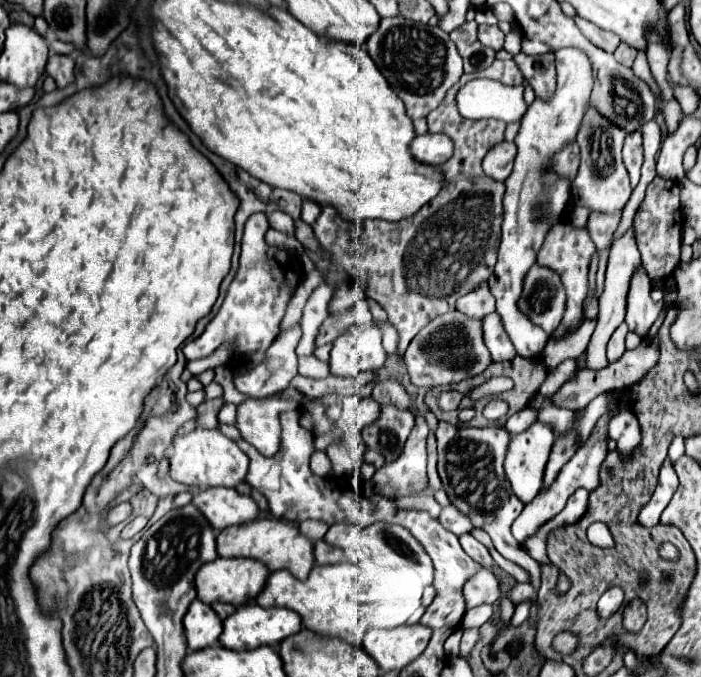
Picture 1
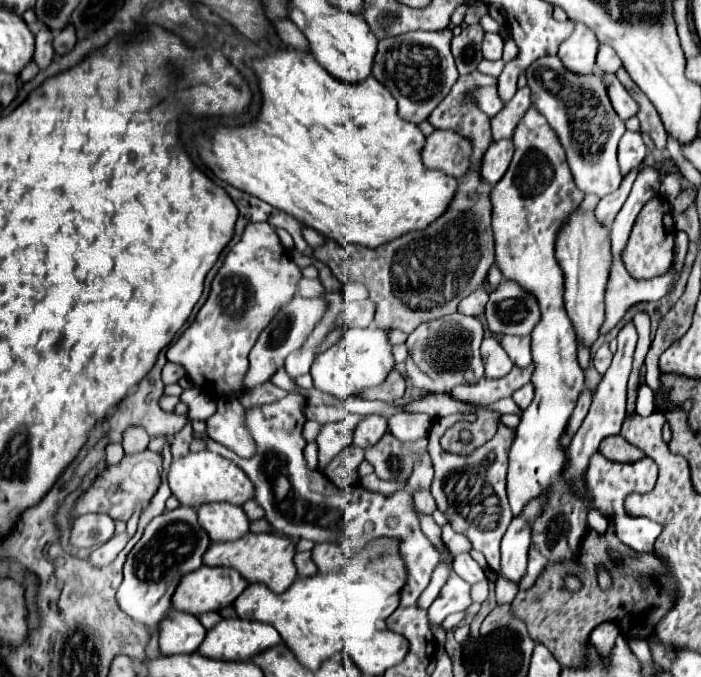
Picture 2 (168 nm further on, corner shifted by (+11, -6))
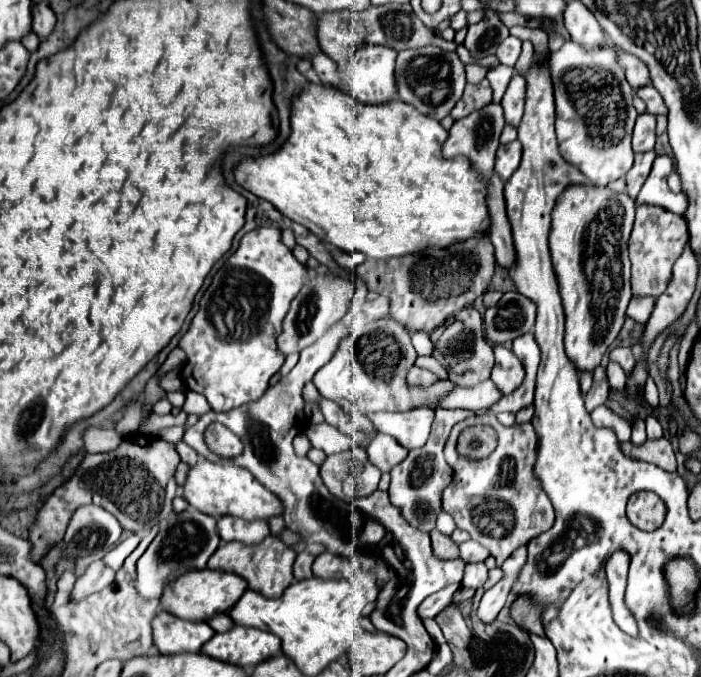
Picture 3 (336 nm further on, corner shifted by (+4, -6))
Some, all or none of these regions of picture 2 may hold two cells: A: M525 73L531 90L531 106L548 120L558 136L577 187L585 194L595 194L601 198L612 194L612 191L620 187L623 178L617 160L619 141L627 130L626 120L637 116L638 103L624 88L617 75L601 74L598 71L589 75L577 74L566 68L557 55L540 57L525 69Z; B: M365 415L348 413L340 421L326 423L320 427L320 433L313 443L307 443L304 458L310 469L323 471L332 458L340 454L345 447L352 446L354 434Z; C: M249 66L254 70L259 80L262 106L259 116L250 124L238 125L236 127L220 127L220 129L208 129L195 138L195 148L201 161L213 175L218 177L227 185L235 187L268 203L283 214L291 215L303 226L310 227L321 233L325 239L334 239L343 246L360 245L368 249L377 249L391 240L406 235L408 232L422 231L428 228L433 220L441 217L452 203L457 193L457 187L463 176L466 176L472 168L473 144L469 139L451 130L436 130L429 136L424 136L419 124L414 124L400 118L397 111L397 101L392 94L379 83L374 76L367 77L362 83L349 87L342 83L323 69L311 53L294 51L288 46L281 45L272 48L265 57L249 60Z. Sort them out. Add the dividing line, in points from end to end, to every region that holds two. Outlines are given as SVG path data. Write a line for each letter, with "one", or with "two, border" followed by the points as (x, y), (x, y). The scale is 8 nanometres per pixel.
A: two, border (601, 74), (600, 76), (607, 90), (611, 107), (624, 122)
B: two, border (315, 442), (317, 445), (319, 469)
C: two, border (427, 136), (420, 154), (421, 161), (429, 168), (441, 170), (459, 181)

